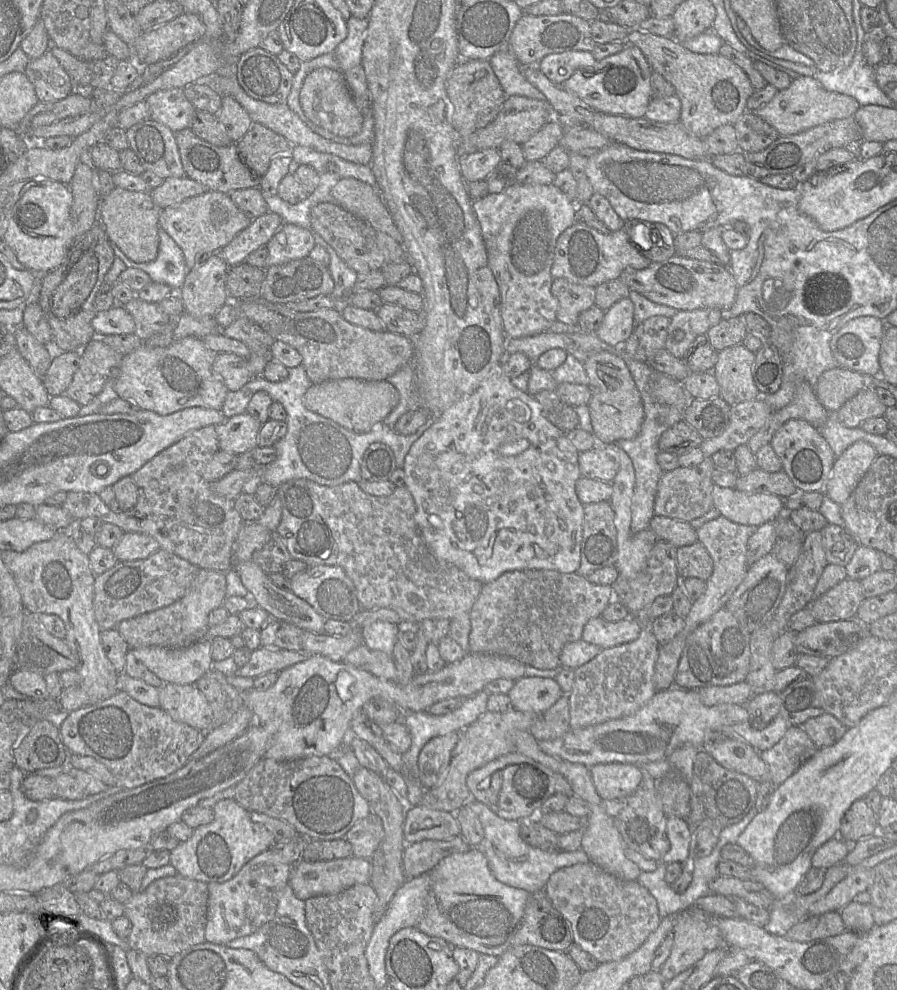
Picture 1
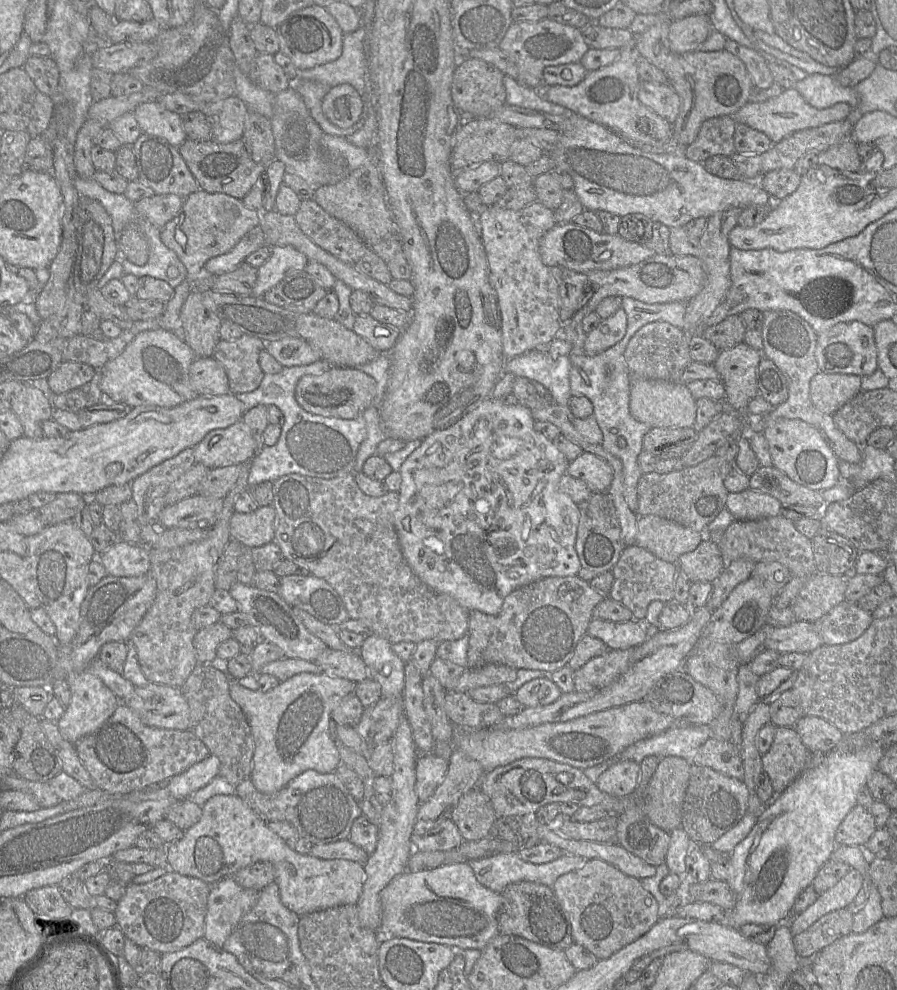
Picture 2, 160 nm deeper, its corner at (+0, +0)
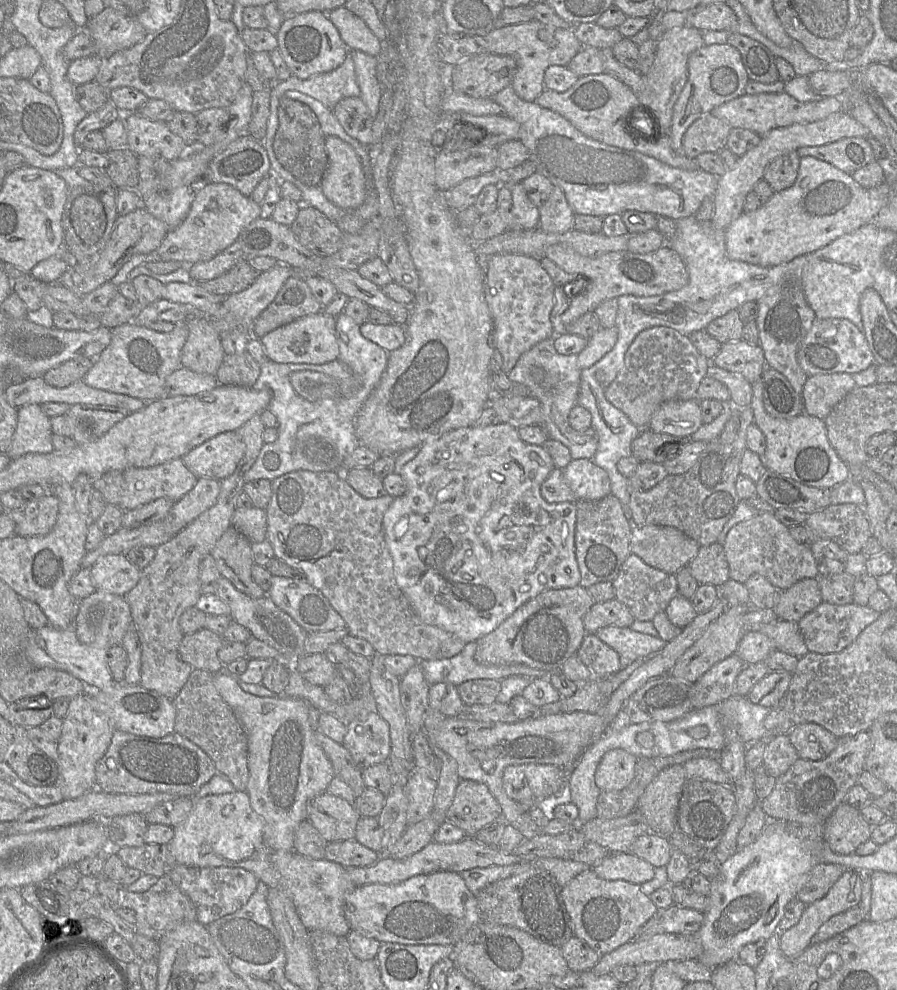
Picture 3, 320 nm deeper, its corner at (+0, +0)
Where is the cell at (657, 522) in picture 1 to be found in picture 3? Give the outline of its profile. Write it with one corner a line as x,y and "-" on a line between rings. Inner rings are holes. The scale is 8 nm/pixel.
633,526
630,537
631,553
649,566
670,574
688,567
700,547
694,539
668,526

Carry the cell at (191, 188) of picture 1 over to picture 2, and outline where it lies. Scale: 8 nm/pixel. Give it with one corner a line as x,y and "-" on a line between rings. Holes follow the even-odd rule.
175,194
153,195
134,203
138,216
147,218
158,228
173,219
184,203
184,198

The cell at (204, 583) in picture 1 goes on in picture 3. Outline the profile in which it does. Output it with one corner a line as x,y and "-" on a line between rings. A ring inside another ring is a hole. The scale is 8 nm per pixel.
256,414
235,431
246,445
246,451
234,473
220,480
220,493
216,504
169,541
156,547
153,560
141,571
138,583
125,597
141,643
140,685
168,699
173,700
178,695
194,669
179,657
179,645
185,636
180,628
180,617
187,609
196,607
202,596
200,565
232,525
236,498
244,492
245,474
255,463
264,445
265,428
261,415

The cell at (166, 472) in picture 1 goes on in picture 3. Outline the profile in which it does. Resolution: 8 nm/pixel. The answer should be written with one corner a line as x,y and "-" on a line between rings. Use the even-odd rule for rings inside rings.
48,491
42,497
25,501
18,509
5,512
15,523
15,535
45,536
57,521
59,500
52,491

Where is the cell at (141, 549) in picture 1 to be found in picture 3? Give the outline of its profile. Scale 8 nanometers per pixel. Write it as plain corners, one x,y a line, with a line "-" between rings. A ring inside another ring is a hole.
125,554
100,557
90,568
96,590
126,597
140,579
141,570

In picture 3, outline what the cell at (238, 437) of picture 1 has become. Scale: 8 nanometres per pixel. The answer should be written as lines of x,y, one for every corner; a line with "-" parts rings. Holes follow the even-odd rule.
235,431
223,432
182,457
197,478
223,480
232,475
243,458
246,445

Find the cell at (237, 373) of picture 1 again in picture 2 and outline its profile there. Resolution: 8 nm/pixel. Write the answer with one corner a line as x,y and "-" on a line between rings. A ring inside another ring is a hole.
212,356
195,358
189,368
189,384
198,396
217,396
230,393
225,369

